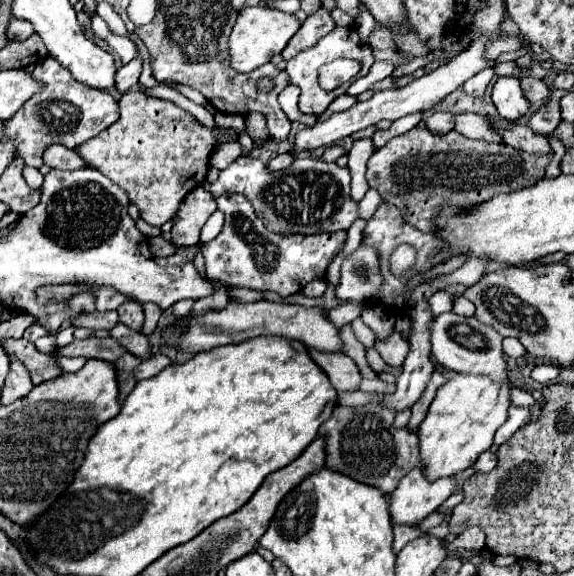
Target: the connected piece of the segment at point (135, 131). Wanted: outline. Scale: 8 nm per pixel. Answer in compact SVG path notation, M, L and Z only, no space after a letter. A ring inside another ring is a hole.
M129 91L119 99L119 119L97 137L85 141L77 153L105 177L117 183L137 205L149 225L161 227L175 217L177 207L189 191L203 185L213 149L225 141L237 141L235 129L207 129L193 115L165 99ZM201 175L201 181L199 181Z

